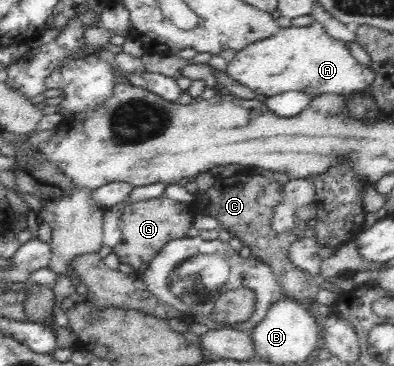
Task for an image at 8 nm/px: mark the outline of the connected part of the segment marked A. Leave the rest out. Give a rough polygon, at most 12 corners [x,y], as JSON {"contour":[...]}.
{"contour":[[317,20],[227,63],[267,97],[345,97],[376,78]]}

